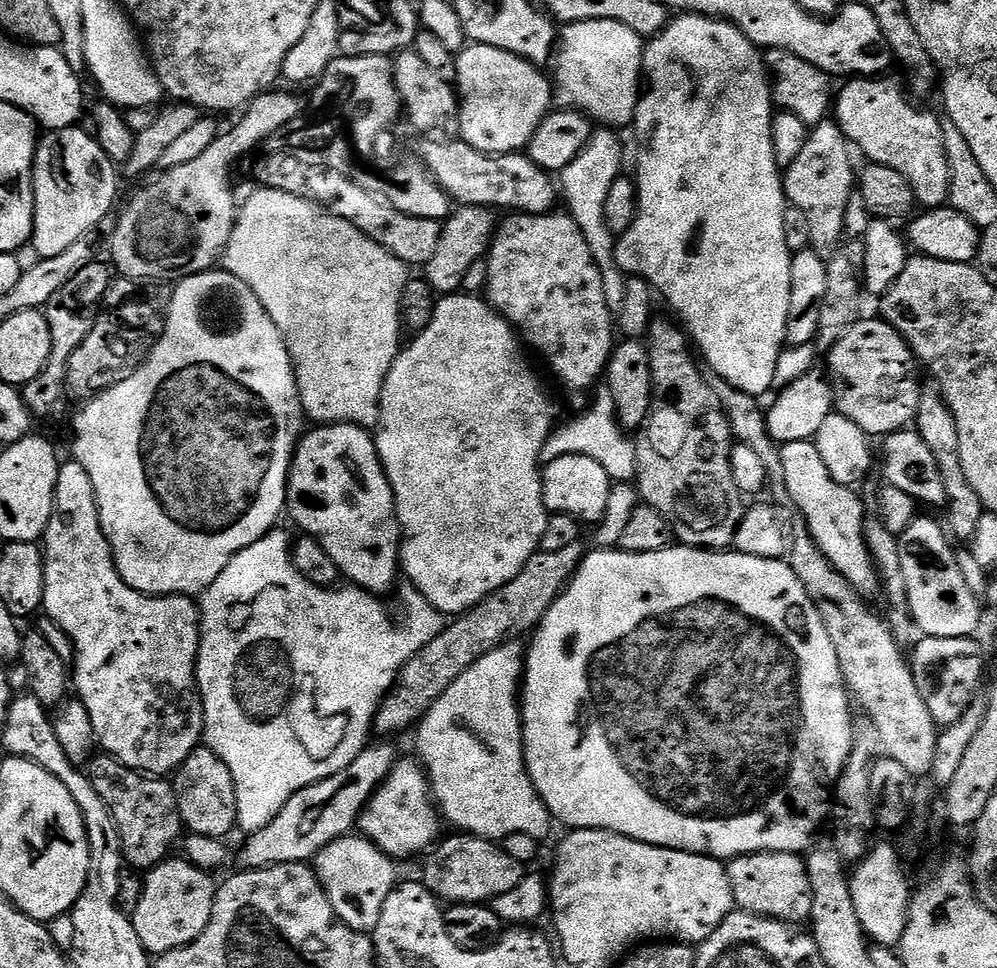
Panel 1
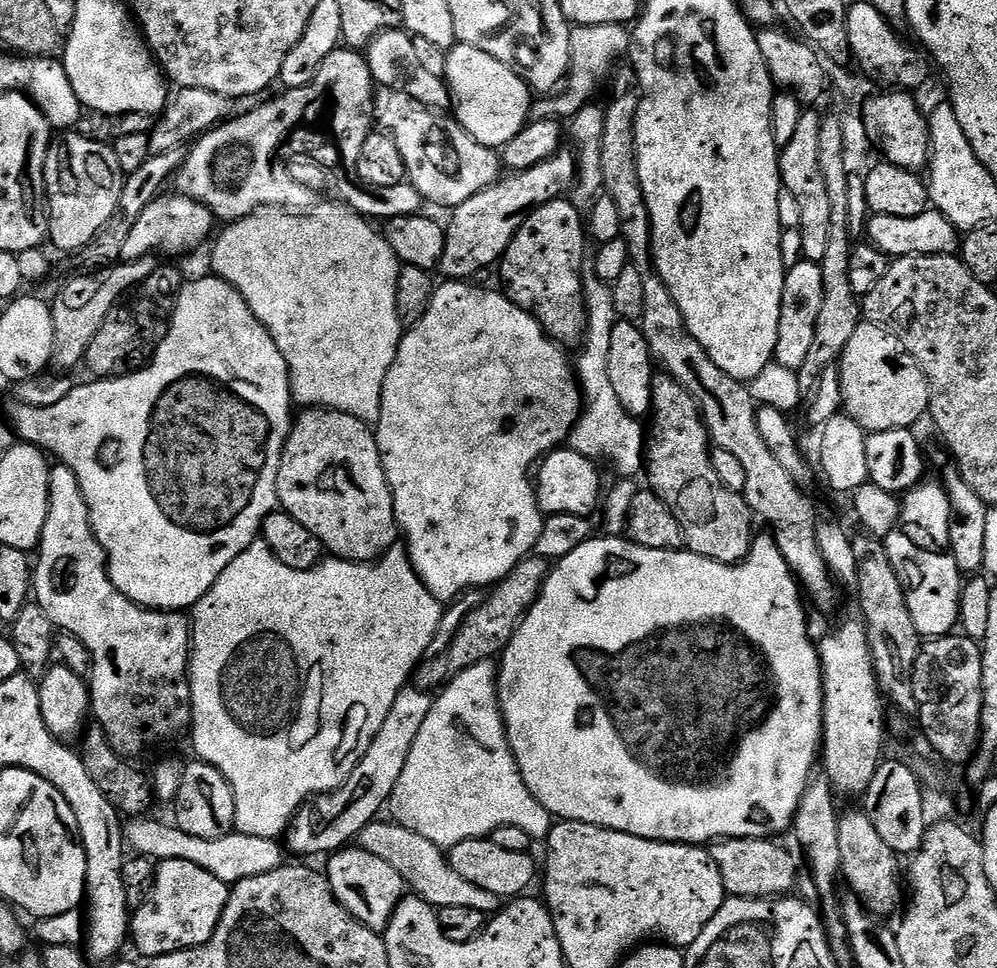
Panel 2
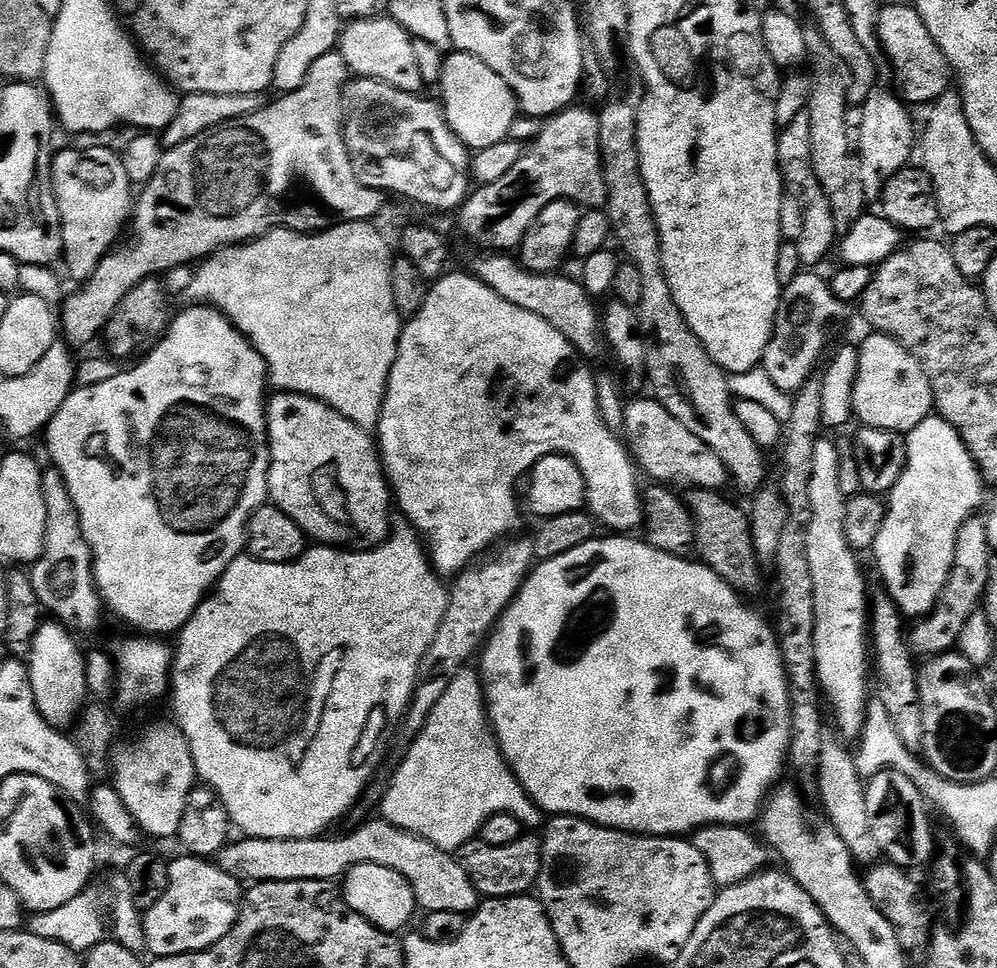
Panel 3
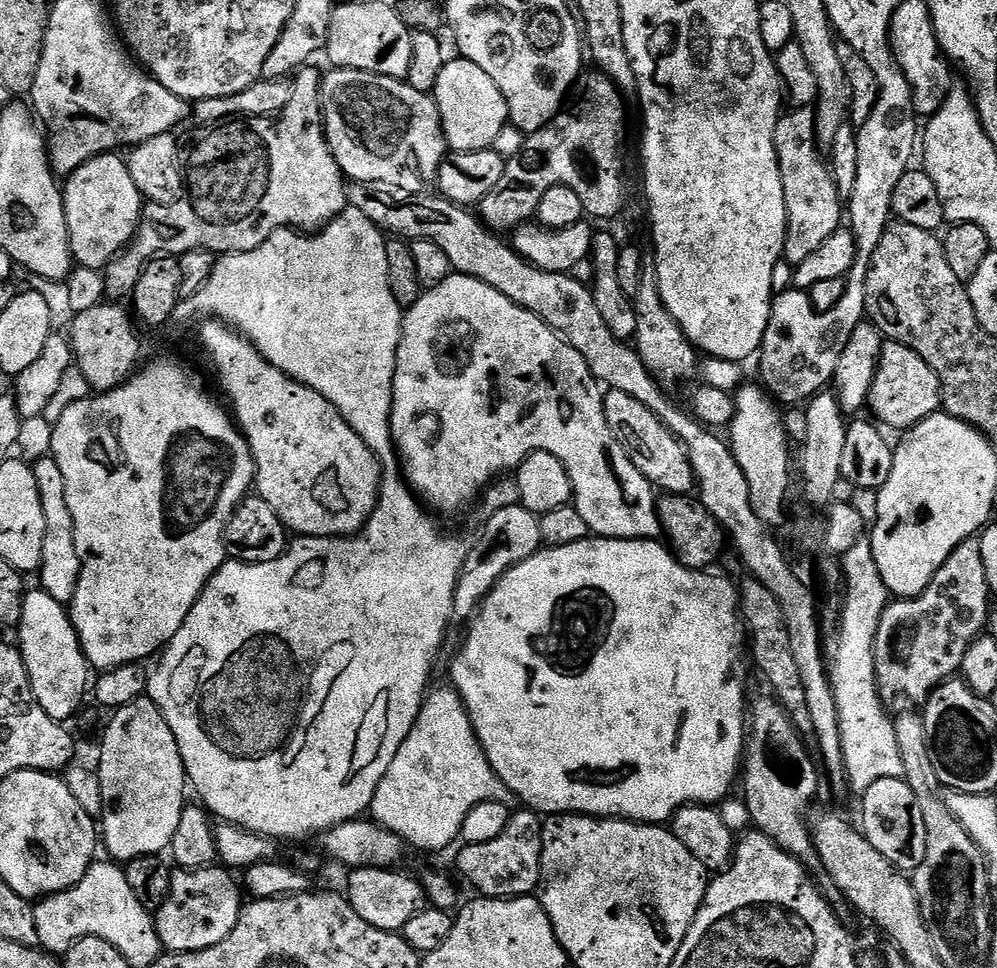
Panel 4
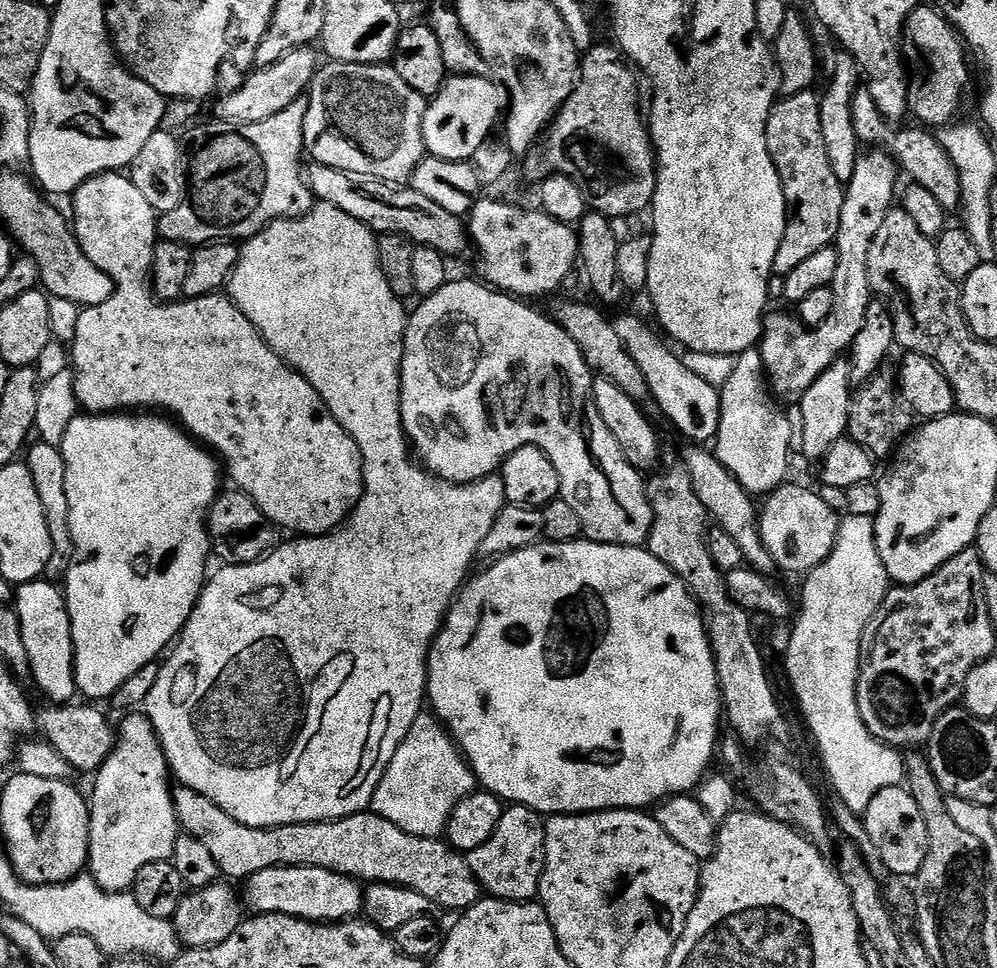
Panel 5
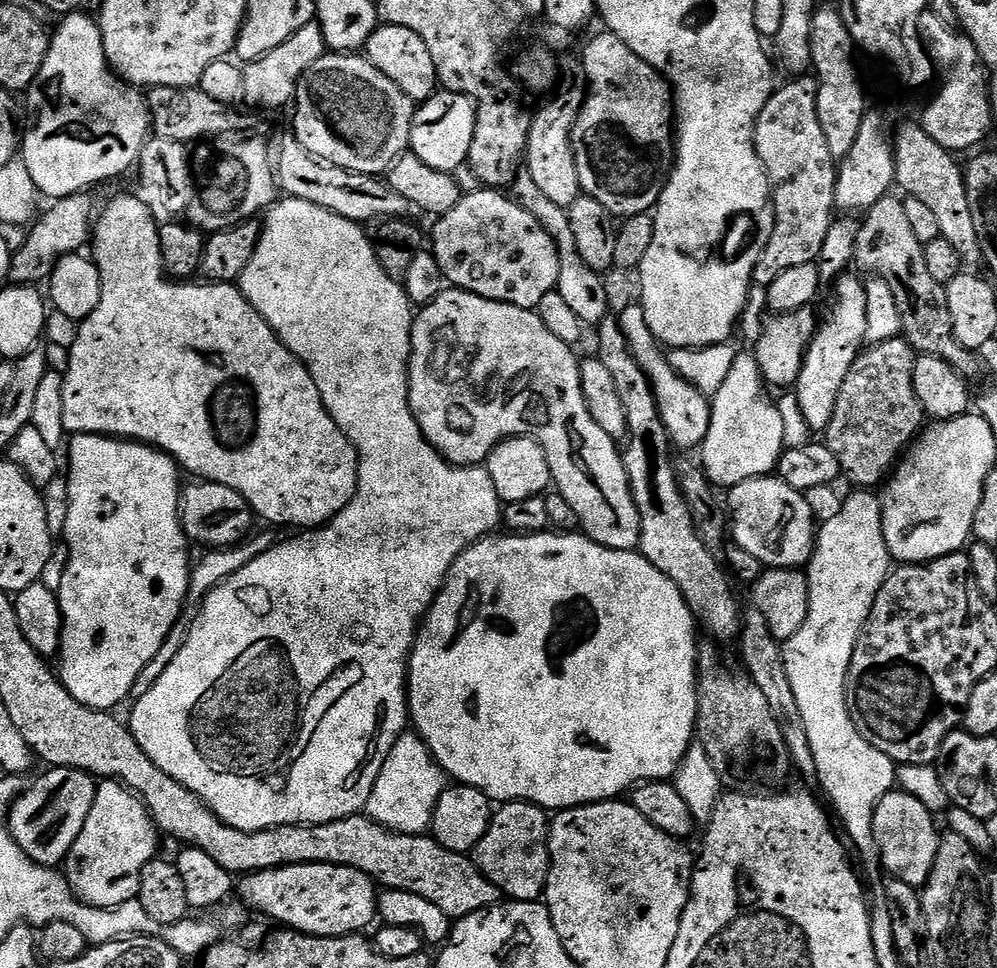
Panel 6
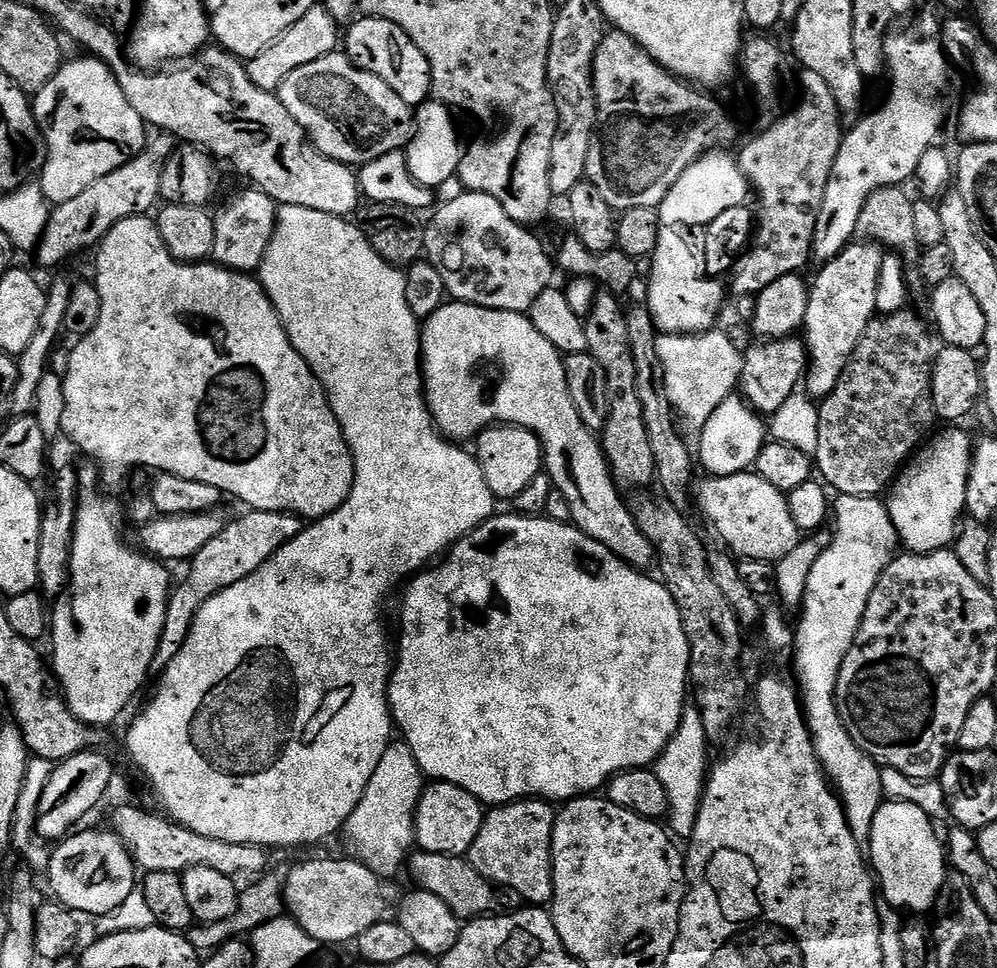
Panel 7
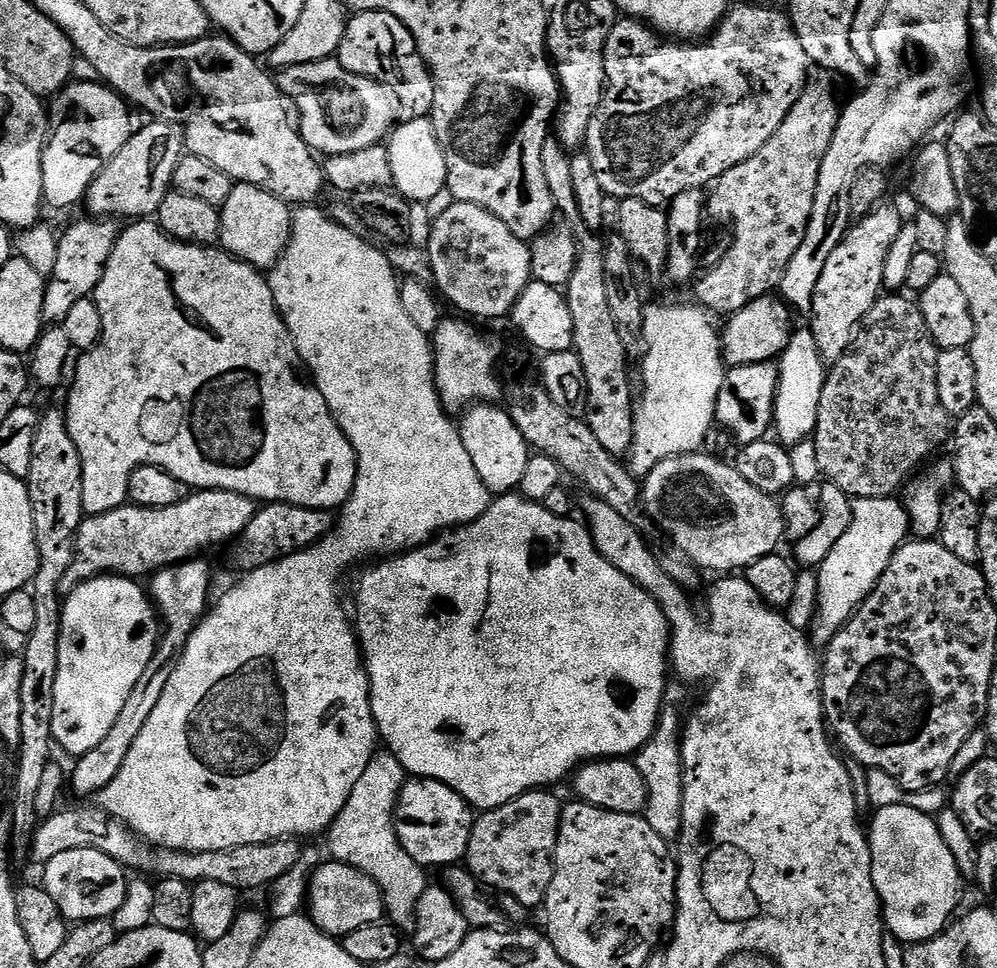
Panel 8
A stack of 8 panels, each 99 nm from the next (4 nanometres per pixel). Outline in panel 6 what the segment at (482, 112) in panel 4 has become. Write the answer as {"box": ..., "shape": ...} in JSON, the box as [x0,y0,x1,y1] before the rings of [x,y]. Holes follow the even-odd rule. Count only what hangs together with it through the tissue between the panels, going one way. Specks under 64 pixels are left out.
{"box":[411,90,476,173],"shape":[[[437,90],[430,99],[417,107],[412,123],[411,155],[422,158],[426,166],[439,172],[453,173],[455,168],[468,163],[470,144],[476,130],[476,101],[460,92]]]}

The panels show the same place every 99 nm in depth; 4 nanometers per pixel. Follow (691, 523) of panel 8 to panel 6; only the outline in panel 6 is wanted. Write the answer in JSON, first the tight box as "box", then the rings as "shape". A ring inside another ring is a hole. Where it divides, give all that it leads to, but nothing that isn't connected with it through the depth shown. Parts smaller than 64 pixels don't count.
{"box":[726,474,818,569],"shape":[[[776,474],[759,476],[731,485],[726,500],[730,513],[730,536],[742,550],[754,554],[765,569],[799,569],[812,559],[818,535],[818,521],[803,491],[795,489]]]}

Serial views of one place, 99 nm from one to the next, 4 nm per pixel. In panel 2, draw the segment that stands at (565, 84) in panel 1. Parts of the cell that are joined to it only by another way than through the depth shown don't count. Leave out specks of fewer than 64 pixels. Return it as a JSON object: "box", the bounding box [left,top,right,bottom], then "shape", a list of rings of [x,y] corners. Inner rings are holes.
{"box":[529,25,632,123],"shape":[[[612,25],[610,27],[579,27],[573,37],[572,65],[566,77],[560,93],[547,97],[544,102],[535,101],[532,105],[529,119],[536,123],[538,121],[565,121],[571,120],[580,110],[589,105],[597,88],[598,82],[604,79],[613,68],[616,60],[632,46],[631,33],[623,25]]]}

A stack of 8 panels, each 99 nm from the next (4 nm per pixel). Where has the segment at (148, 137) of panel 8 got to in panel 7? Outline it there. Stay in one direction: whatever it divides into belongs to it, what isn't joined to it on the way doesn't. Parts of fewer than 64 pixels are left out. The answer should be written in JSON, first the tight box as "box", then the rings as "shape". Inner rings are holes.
{"box":[34,134,174,268],"shape":[[[160,134],[157,137],[157,140],[149,139],[144,151],[122,167],[106,174],[105,177],[98,178],[97,181],[90,182],[90,186],[86,186],[86,190],[76,198],[57,204],[51,209],[48,225],[34,249],[34,256],[42,267],[56,268],[59,264],[66,263],[83,248],[91,249],[99,245],[105,234],[118,222],[131,216],[151,213],[157,207],[160,200],[162,166],[174,151],[173,137],[167,134]]]}

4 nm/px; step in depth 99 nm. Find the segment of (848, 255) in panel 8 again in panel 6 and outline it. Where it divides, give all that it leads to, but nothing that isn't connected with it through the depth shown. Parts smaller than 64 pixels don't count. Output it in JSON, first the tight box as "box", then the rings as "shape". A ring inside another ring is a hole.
{"box":[794,274,866,429],"shape":[[[844,274],[835,281],[836,297],[832,300],[832,309],[828,317],[819,321],[816,336],[804,355],[804,365],[800,377],[796,379],[794,394],[798,398],[798,406],[802,406],[802,414],[806,418],[809,429],[827,429],[830,418],[834,414],[834,406],[838,402],[838,394],[842,390],[842,382],[846,382],[846,374],[850,374],[850,366],[866,347],[866,290],[864,280],[859,275]]]}

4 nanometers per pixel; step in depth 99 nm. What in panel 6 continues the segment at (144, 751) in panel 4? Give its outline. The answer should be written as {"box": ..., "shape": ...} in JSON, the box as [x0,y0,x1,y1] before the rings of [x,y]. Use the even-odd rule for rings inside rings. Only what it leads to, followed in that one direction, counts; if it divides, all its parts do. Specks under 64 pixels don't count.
{"box":[62,780,158,909],"shape":[[[104,780],[97,787],[90,814],[86,814],[82,834],[78,834],[62,865],[72,893],[93,908],[113,909],[137,899],[142,866],[158,856],[156,836],[156,823],[139,796],[122,783]]]}

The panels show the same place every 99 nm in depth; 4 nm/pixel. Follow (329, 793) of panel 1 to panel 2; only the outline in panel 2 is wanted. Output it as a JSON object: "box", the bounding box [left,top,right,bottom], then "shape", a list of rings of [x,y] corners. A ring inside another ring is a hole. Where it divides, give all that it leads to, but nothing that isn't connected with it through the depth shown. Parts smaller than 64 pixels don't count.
{"box":[286,686,434,858],"shape":[[[405,686],[400,691],[394,706],[390,706],[390,714],[382,730],[378,730],[370,750],[366,750],[364,759],[344,785],[335,788],[331,794],[312,797],[297,810],[286,833],[286,848],[289,853],[297,852],[300,855],[297,857],[308,858],[304,856],[323,857],[325,854],[338,852],[351,845],[360,832],[381,815],[379,812],[383,808],[385,811],[394,794],[394,786],[398,786],[398,778],[402,778],[402,770],[406,770],[410,746],[414,746],[414,738],[418,738],[418,732],[426,722],[426,714],[430,714],[434,703],[431,695],[428,697],[422,689],[412,687]]]}

